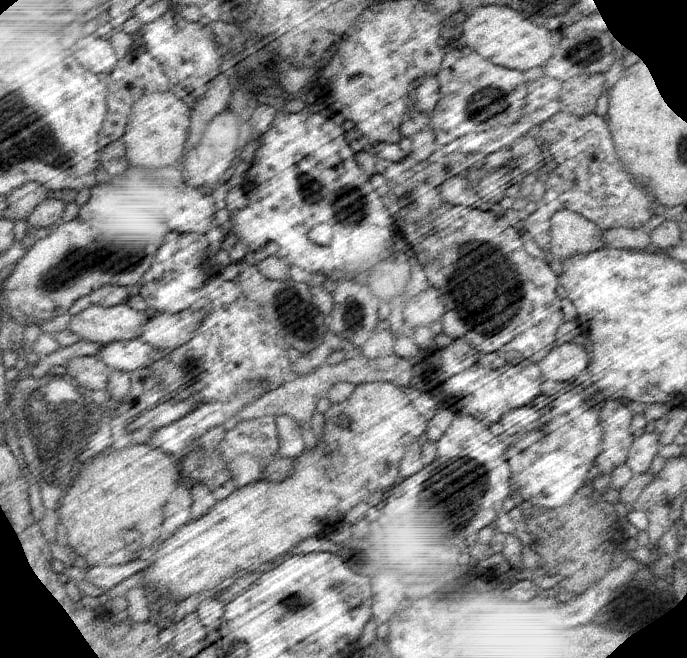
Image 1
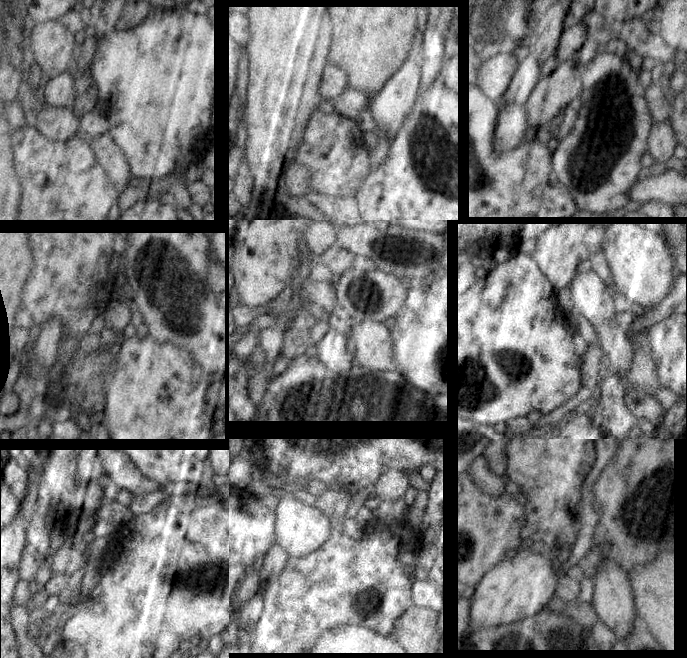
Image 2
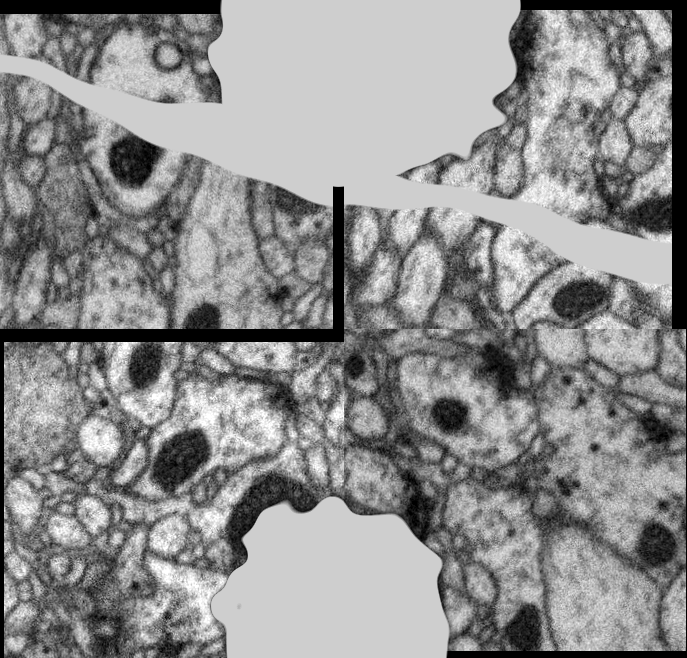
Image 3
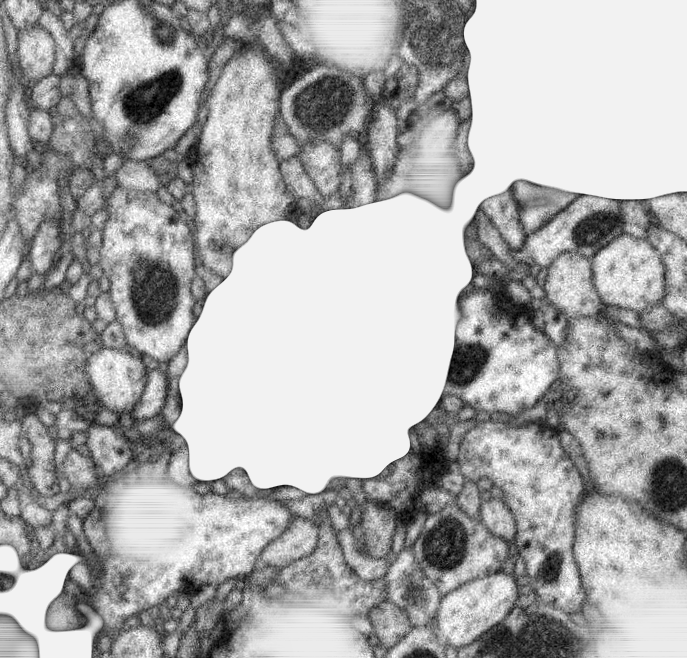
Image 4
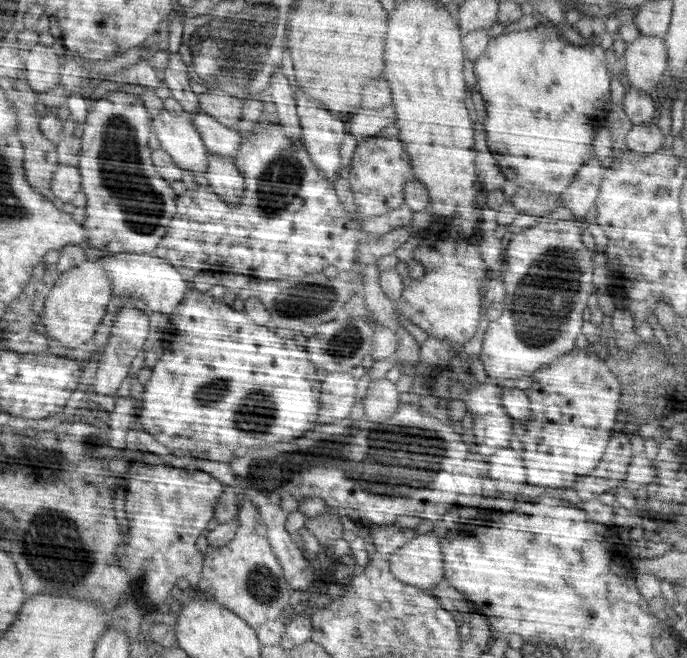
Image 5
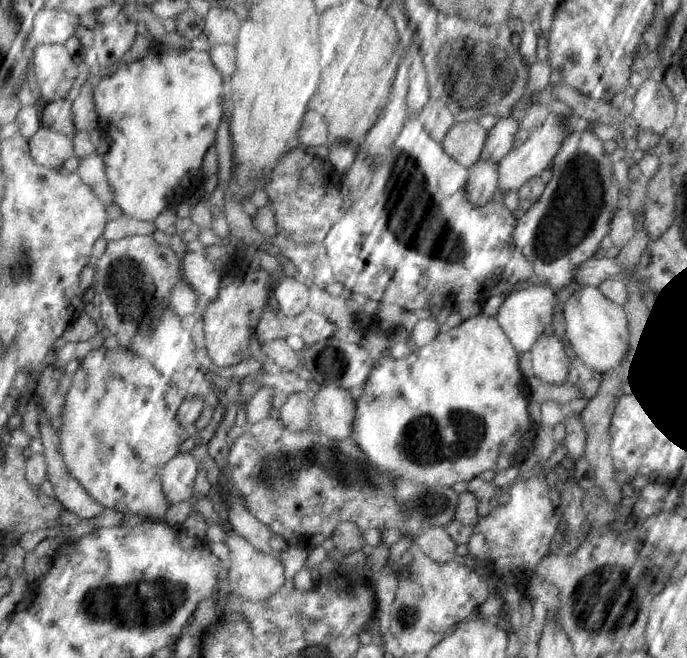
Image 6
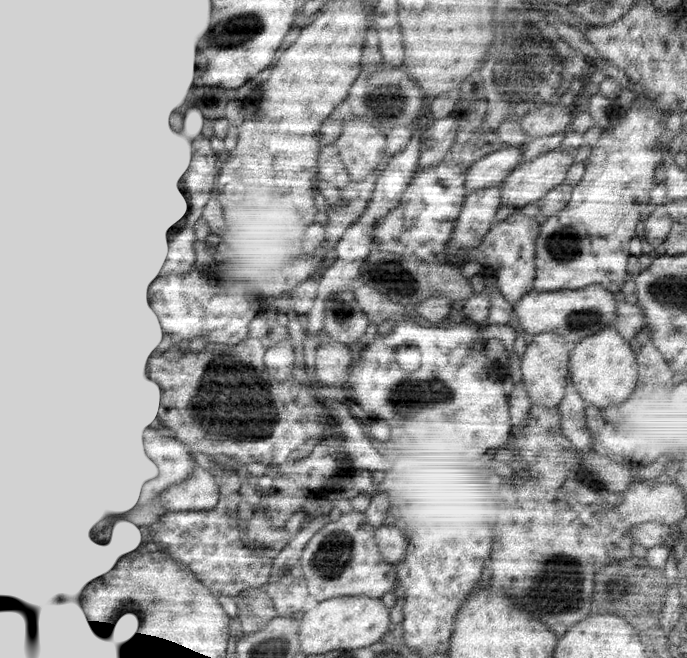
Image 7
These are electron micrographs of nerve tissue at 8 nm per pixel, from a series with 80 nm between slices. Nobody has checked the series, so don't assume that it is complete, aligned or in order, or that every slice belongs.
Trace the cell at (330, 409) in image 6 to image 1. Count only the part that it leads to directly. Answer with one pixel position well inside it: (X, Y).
(390, 277)

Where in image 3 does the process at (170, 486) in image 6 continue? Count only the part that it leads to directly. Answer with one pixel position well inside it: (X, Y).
(168, 536)

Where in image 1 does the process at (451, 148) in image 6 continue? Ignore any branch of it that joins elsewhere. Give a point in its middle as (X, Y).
(91, 372)

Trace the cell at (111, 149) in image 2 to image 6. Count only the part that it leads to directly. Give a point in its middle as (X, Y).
(92, 168)

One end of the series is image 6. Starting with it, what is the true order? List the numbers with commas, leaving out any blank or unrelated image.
6, 2, 5, 1, 7, 4, 3

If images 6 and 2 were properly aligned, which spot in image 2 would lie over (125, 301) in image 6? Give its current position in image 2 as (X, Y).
(155, 283)

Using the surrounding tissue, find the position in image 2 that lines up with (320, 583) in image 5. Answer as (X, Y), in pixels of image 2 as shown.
(402, 547)

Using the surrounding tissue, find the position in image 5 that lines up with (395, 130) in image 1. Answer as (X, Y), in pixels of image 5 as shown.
(222, 496)

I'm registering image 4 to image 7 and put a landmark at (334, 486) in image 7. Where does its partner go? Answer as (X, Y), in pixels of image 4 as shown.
(419, 480)

